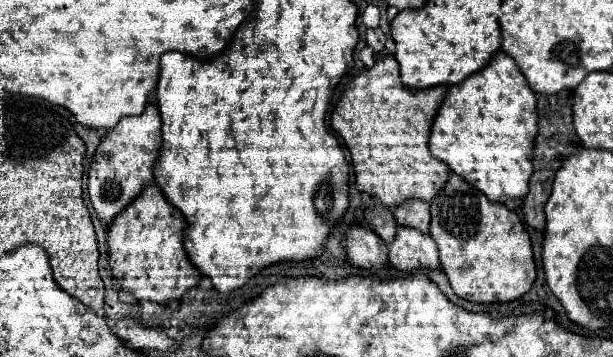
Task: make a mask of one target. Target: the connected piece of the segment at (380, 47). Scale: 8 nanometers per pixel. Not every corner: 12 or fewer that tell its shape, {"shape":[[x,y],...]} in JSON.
{"shape":[[368,29],[368,45],[376,53],[384,51],[386,35],[378,29]]}

